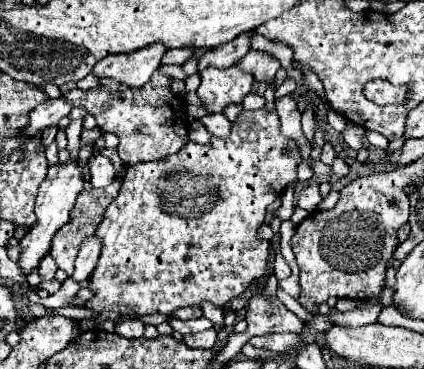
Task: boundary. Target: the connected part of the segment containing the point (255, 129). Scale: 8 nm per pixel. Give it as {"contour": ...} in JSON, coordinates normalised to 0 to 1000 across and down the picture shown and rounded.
{"contour":[[[573,301],[550,328],[545,366],[531,377],[498,371],[488,393],[446,382],[422,415],[384,436],[300,453],[281,534],[252,561],[248,593],[229,615],[229,642],[243,653],[233,713],[215,745],[215,783],[229,799],[205,821],[210,837],[238,843],[224,864],[229,881],[248,864],[267,864],[271,875],[295,870],[300,859],[285,859],[285,848],[399,854],[427,832],[465,832],[474,816],[526,832],[639,745],[630,707],[639,659],[611,648],[606,621],[620,610],[630,561],[677,501],[700,491],[700,447],[710,442],[700,388],[672,377],[658,344],[653,301]]]}

